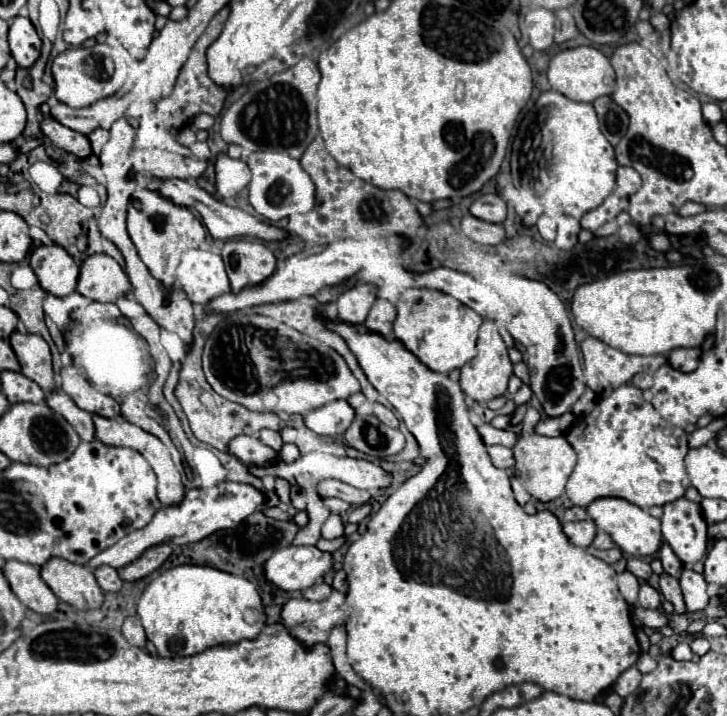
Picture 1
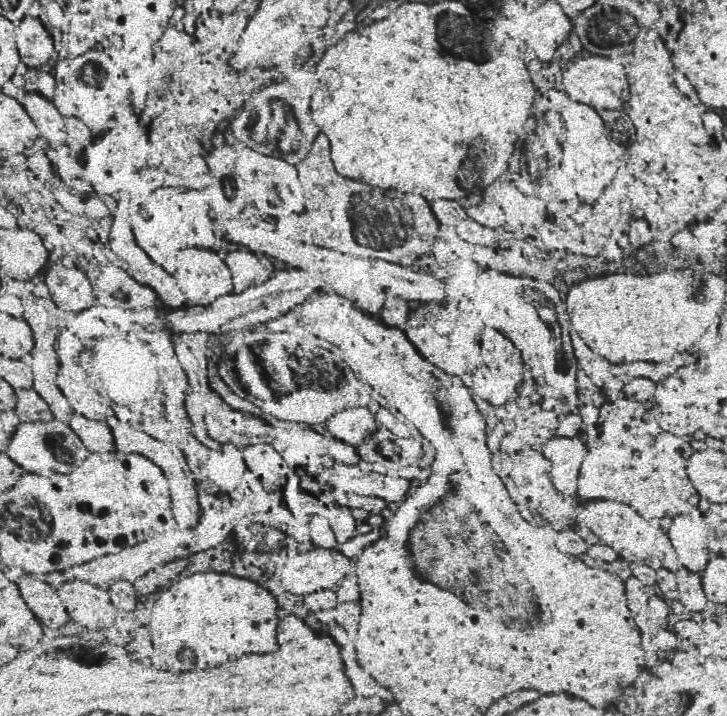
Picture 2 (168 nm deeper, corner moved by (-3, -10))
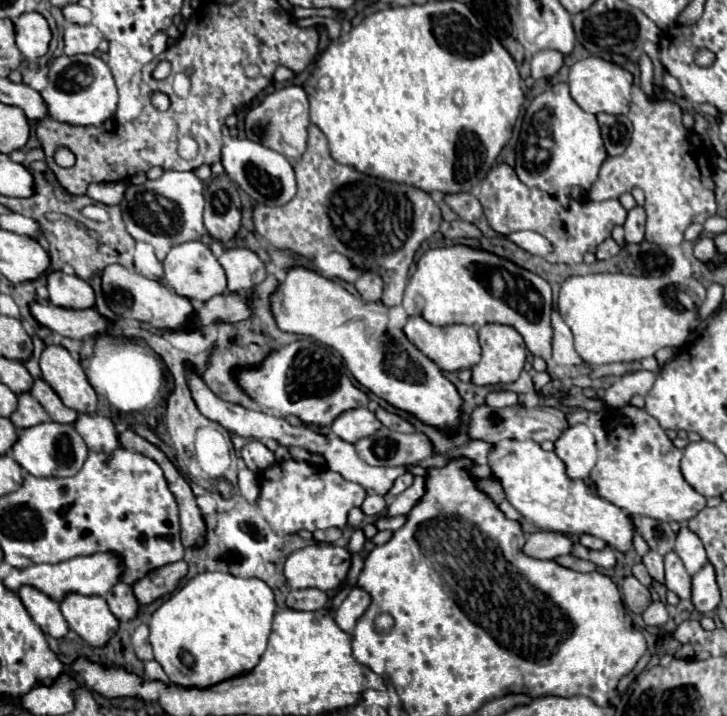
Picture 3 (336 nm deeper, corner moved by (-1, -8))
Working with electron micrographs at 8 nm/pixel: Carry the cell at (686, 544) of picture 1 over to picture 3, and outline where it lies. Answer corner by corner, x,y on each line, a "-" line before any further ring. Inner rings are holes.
688,526
680,528
680,532
676,536
674,552
684,562
688,574
696,574
708,562
708,556
706,556
706,550
704,550
700,538
696,534
692,534
692,530
688,530

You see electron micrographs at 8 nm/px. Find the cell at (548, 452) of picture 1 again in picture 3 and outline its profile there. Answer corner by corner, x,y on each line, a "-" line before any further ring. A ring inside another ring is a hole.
584,424
568,428
554,442
556,456
566,464
566,474
572,480
586,480
596,464
594,436

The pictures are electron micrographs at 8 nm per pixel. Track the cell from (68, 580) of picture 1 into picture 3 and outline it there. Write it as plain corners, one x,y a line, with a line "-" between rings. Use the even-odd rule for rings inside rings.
70,592
62,598
60,610
68,626
90,646
104,646
118,630
118,618
108,610
102,596

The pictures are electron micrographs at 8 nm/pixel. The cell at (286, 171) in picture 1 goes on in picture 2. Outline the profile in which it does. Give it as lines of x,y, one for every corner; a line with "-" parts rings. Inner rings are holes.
248,148
236,162
238,176
244,176
248,182
248,194
252,196
256,208
262,214
278,218
278,214
300,214
304,212
304,200
302,200
302,184
298,178
298,170
288,164
282,158
274,156
262,156

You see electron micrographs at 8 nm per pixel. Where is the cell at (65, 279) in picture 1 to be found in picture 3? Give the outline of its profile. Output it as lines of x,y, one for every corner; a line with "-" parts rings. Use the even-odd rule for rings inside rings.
50,272
48,274
48,292
50,302
54,306
82,310
94,306
94,290
92,286
78,278
76,274
64,274
64,272

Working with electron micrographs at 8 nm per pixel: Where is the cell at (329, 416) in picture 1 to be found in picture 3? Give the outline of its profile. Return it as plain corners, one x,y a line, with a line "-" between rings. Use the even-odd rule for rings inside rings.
356,408
356,410
346,410
344,414
340,414
340,418
336,418
336,422
332,422
330,430
338,438
354,444
360,438
374,434
380,426
382,424
368,408

